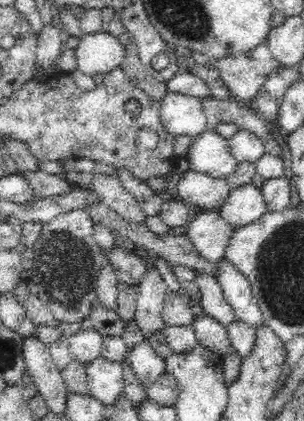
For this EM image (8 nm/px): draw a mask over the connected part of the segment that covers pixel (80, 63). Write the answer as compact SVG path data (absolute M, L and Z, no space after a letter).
M105 32L96 35L84 34L75 53L77 69L87 76L106 75L120 68L126 55L120 40Z

